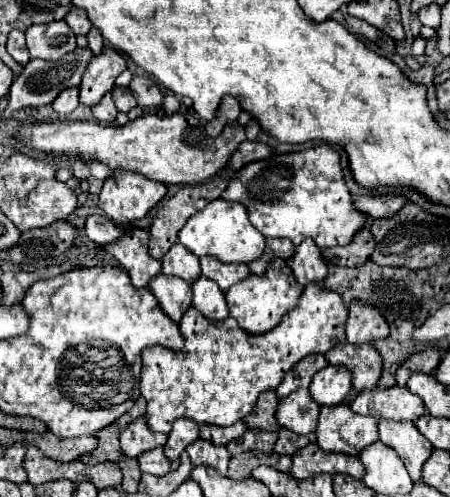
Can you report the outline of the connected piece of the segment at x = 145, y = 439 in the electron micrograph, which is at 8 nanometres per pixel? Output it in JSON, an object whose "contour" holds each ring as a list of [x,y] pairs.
{"contour":[[[143,417],[135,419],[121,433],[119,439],[121,439],[121,453],[125,457],[131,457],[131,459],[137,459],[141,453],[167,443],[167,435],[165,433],[149,433],[149,427],[147,427]]]}

